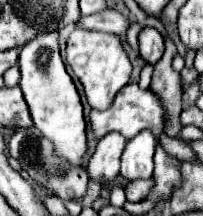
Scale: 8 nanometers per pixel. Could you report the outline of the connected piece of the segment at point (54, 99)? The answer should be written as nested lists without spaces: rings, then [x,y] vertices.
[[[44,33],[28,41],[20,49],[18,65],[22,73],[20,89],[30,107],[34,127],[40,129],[40,133],[48,141],[52,141],[56,157],[66,159],[72,167],[82,167],[82,157],[86,155],[86,149],[88,149],[84,109],[82,109],[80,95],[74,87],[72,77],[64,69],[60,49],[58,49],[58,33]]]

